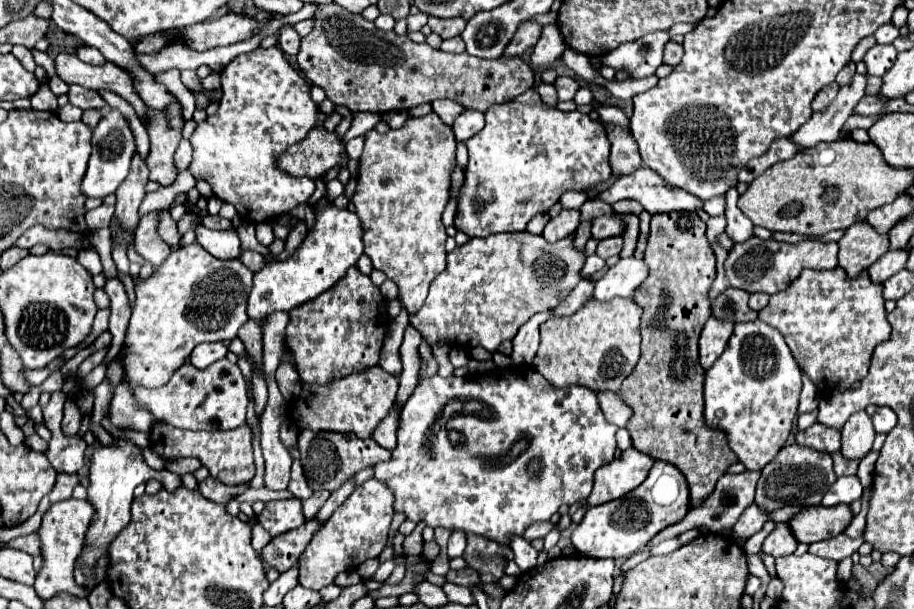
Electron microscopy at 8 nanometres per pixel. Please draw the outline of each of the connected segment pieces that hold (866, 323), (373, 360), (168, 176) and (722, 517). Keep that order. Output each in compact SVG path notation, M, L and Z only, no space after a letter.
M839 266L833 270L805 270L801 272L799 280L795 280L789 288L769 298L769 304L759 312L759 320L777 328L783 334L797 364L815 382L819 392L827 396L833 392L849 390L851 384L865 378L875 346L889 340L891 326L887 322L887 312L883 304L883 286L871 282L867 278L867 272L863 272L857 280L849 280Z
M353 266L341 284L335 284L329 292L317 296L317 300L309 300L301 304L301 308L289 312L285 344L303 382L329 384L329 380L339 380L375 366L379 362L387 326L385 298L371 278Z
M181 104L173 108L177 116L161 116L161 112L147 112L149 114L149 140L151 140L151 152L147 158L149 168L149 180L157 182L159 186L171 186L177 178L177 168L173 162L173 152L181 140Z
M745 470L743 474L733 474L733 476L723 474L723 476L719 478L715 490L709 494L709 498L707 498L699 508L691 508L691 510L685 514L685 518L681 518L679 522L671 524L671 526L665 528L665 530L661 530L661 532L659 532L649 544L645 544L639 552L643 552L643 550L651 550L651 548L657 546L659 542L669 540L669 538L677 538L679 534L691 530L691 528L703 528L703 526L707 526L707 528L711 528L713 532L719 532L721 528L731 528L731 526L735 526L735 522L739 520L739 516L743 514L743 510L745 510L747 506L753 504L753 498L755 498L755 486L757 486L759 474L761 474L759 470L757 470L757 472L749 472L749 470Z

